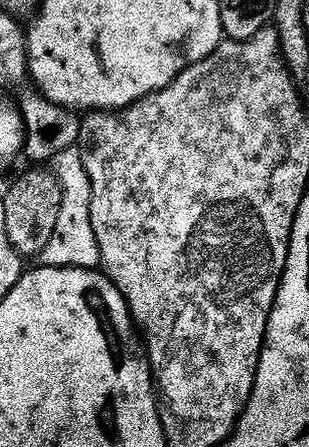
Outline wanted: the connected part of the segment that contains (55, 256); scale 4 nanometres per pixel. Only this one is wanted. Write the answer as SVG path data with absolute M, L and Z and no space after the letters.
M80 148L63 151L51 162L51 172L61 184L59 219L55 222L55 235L51 243L39 254L39 261L46 269L97 269L101 263L95 227L91 227L91 179L83 167Z

